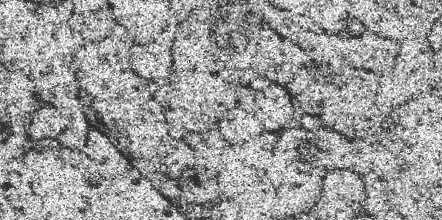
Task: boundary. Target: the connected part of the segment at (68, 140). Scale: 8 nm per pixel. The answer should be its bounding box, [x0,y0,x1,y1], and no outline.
[58,105,91,150]

